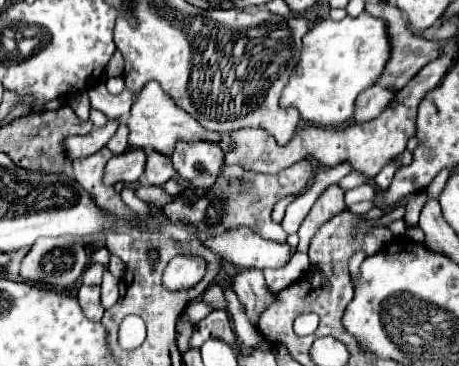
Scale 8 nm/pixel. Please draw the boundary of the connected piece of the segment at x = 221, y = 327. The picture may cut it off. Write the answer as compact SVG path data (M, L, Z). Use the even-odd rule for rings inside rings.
M213 310L209 316L197 322L193 336L189 338L189 348L201 348L201 344L209 338L223 338L229 342L235 340L235 334L231 330L229 316L225 310Z

